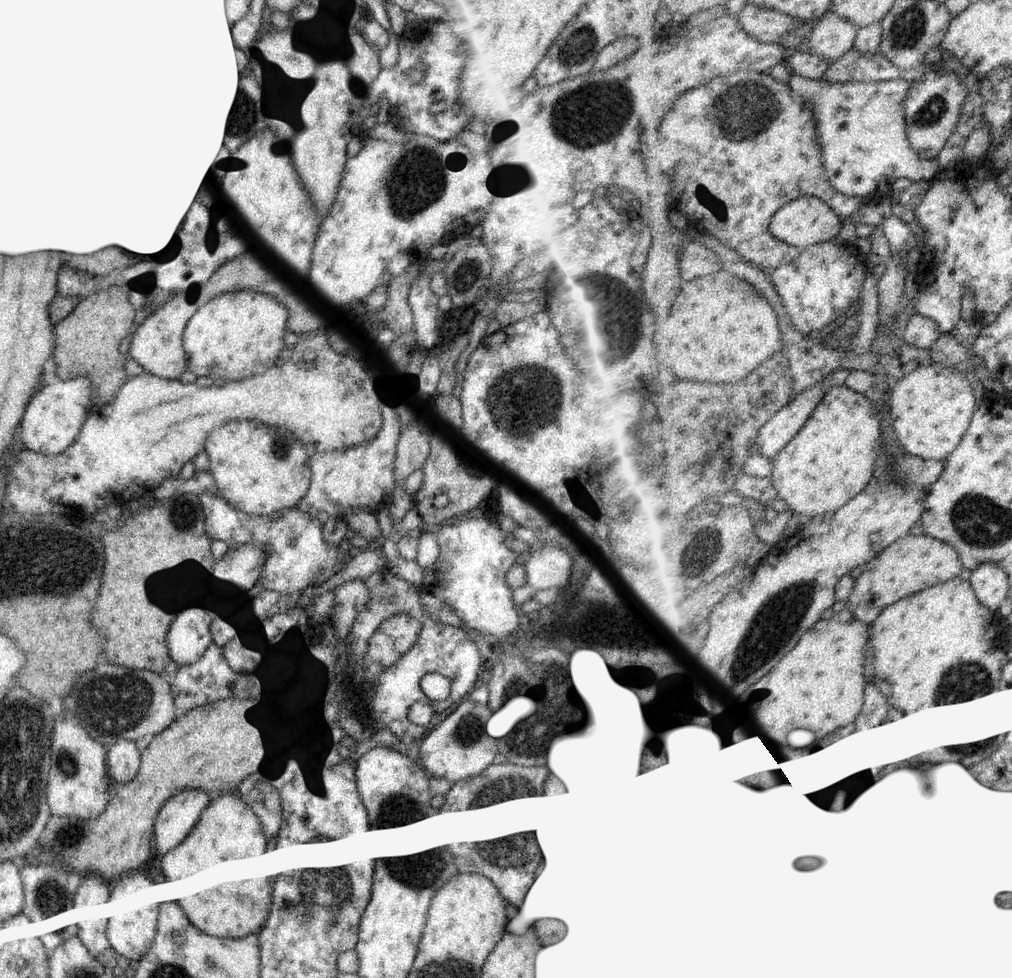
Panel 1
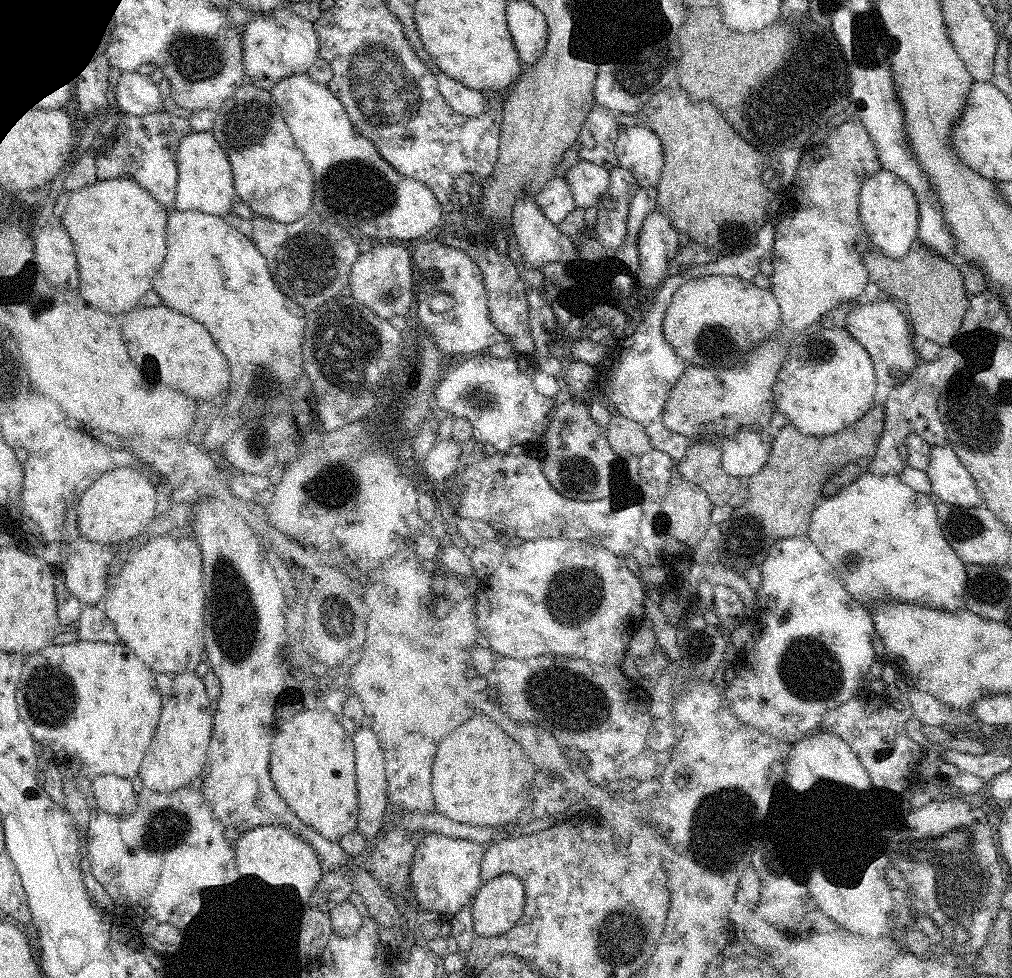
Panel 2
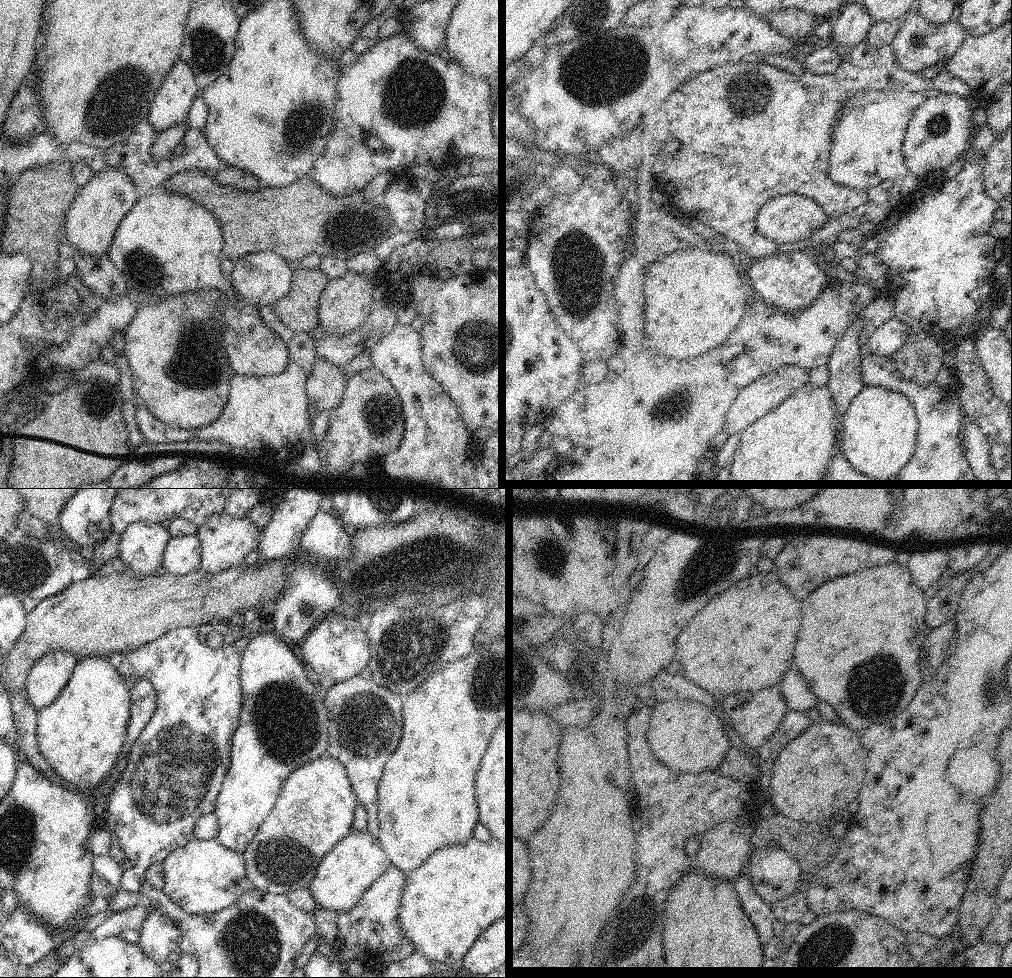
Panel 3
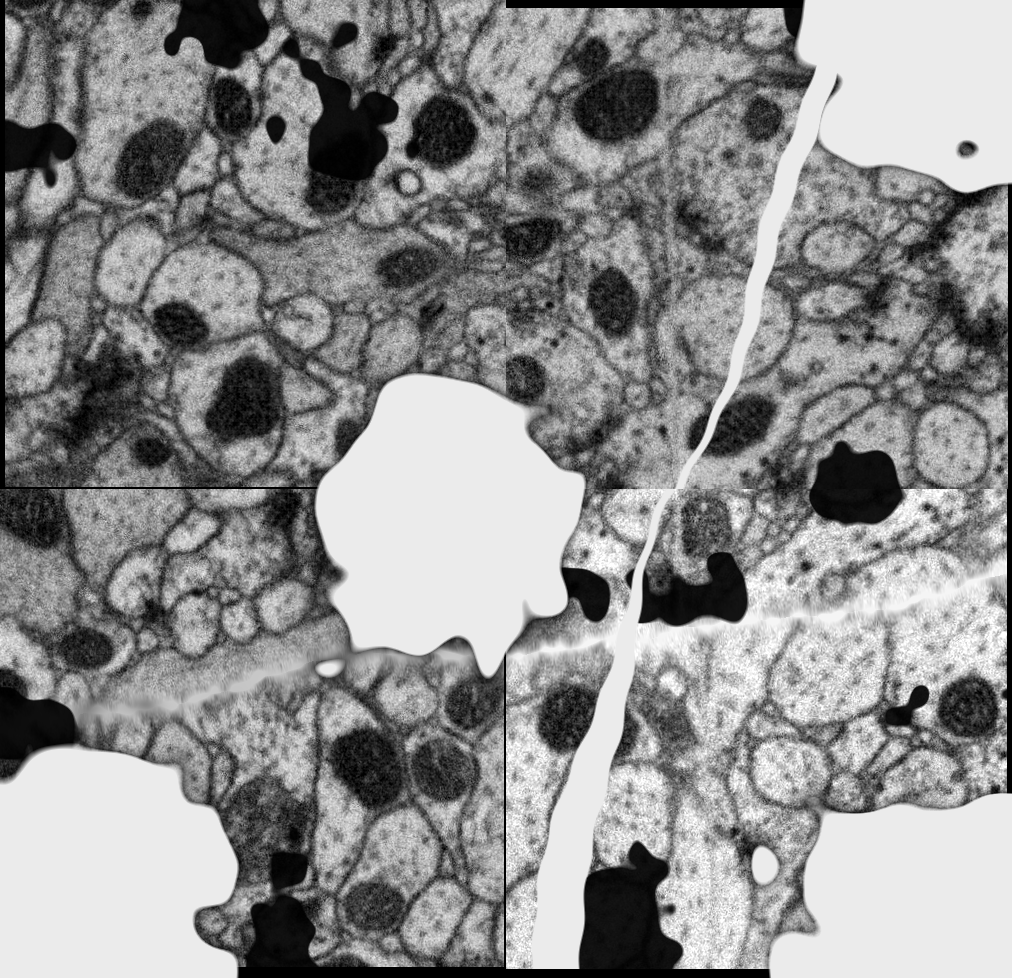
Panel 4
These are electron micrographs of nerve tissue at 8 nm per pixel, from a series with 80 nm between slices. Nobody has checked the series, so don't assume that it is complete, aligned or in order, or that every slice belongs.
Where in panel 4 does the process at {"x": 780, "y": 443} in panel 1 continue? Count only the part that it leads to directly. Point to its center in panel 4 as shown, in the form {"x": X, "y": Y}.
{"x": 833, "y": 411}

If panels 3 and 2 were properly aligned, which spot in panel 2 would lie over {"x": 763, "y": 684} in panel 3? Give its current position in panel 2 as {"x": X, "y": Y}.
{"x": 114, "y": 603}

